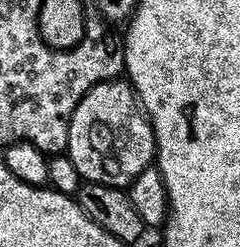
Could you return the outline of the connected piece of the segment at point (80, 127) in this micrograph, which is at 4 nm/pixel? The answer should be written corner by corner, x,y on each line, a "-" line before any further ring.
126,79
102,81
80,99
68,127
66,153
76,163
83,182
129,187
140,171
156,161
154,128
146,116
134,86

